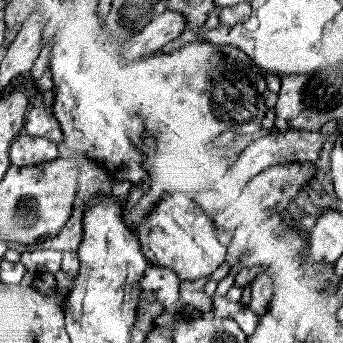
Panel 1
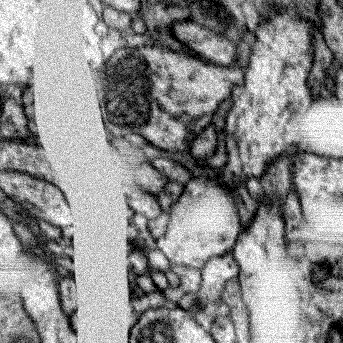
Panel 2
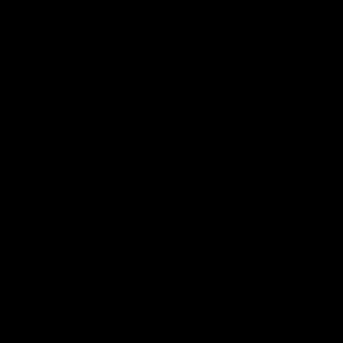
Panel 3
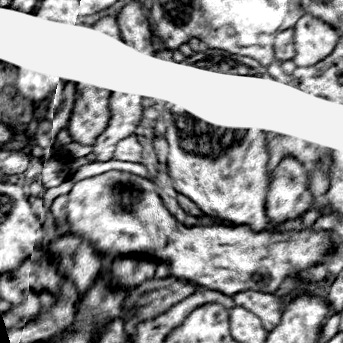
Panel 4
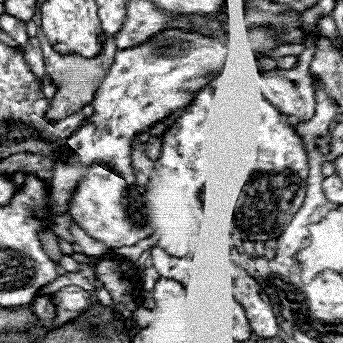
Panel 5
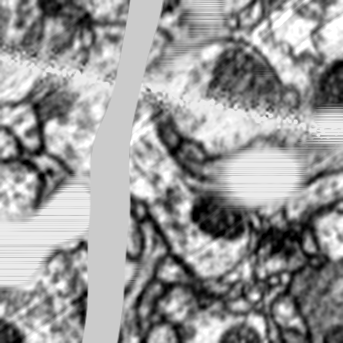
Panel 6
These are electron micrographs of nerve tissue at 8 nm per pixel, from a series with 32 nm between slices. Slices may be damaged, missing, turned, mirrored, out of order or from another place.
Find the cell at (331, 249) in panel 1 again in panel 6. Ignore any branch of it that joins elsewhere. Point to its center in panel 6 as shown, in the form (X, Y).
(337, 233)

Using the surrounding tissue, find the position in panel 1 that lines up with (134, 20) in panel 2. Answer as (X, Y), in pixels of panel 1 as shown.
(216, 14)

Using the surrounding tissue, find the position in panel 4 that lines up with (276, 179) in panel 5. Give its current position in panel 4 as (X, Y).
(228, 141)

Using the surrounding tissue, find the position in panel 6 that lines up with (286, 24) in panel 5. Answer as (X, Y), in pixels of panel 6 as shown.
(54, 27)

